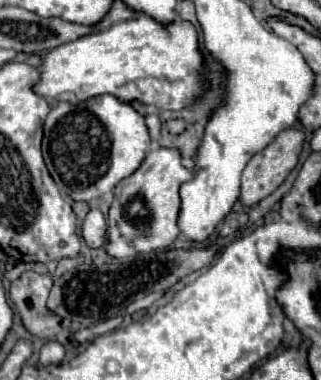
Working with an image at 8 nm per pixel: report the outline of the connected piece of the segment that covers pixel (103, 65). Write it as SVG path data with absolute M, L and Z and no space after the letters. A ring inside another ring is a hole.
M137 16L125 22L113 24L109 30L93 32L81 36L73 42L65 42L43 56L41 62L41 80L33 86L35 94L41 94L45 100L65 100L65 102L83 102L99 94L113 94L119 102L141 102L153 104L161 110L181 110L187 108L195 96L201 92L197 90L197 78L201 78L203 58L197 48L197 30L191 22L175 20L167 26L155 22L151 16Z

